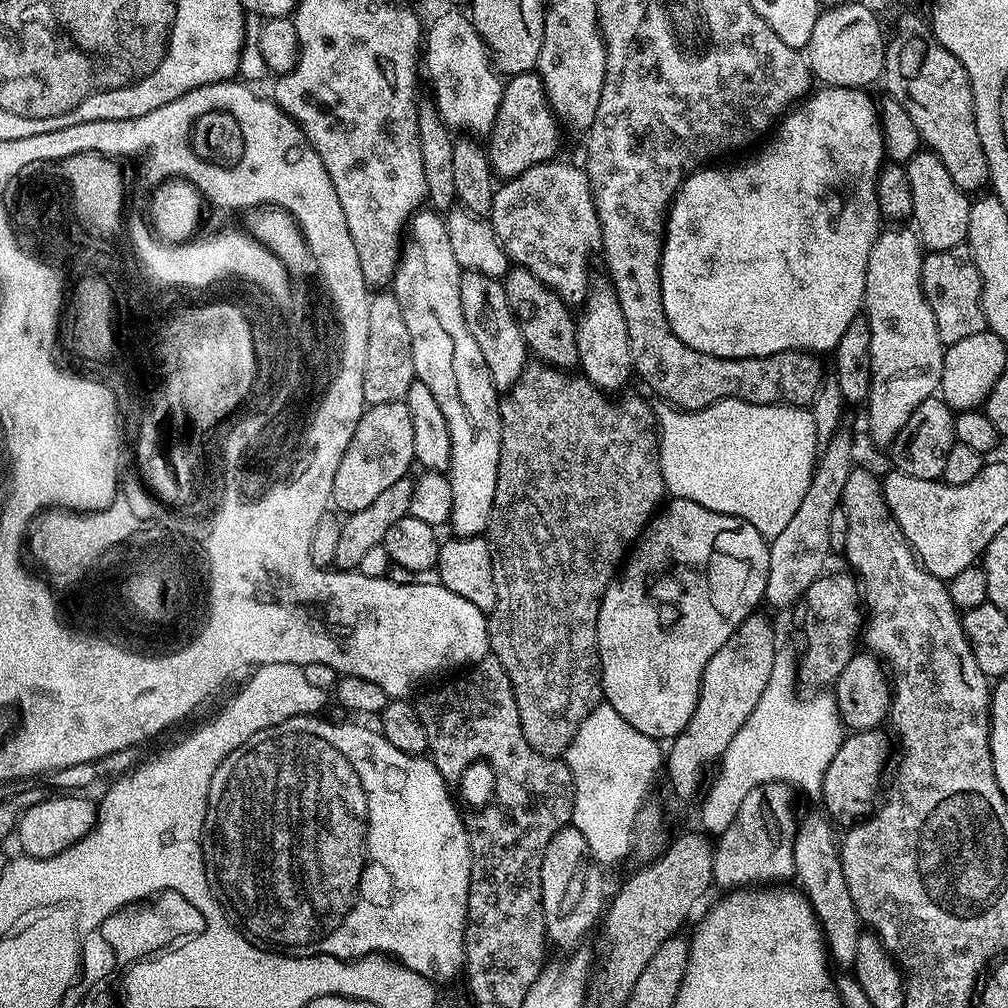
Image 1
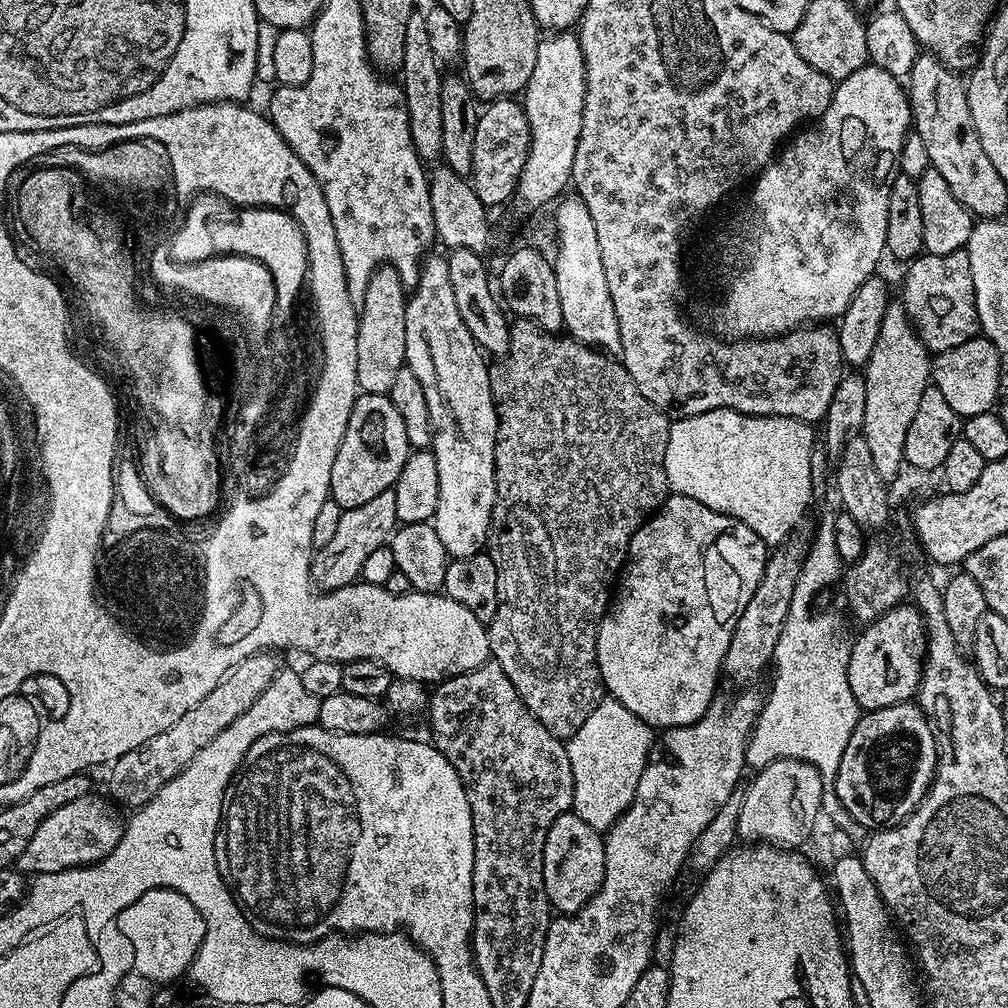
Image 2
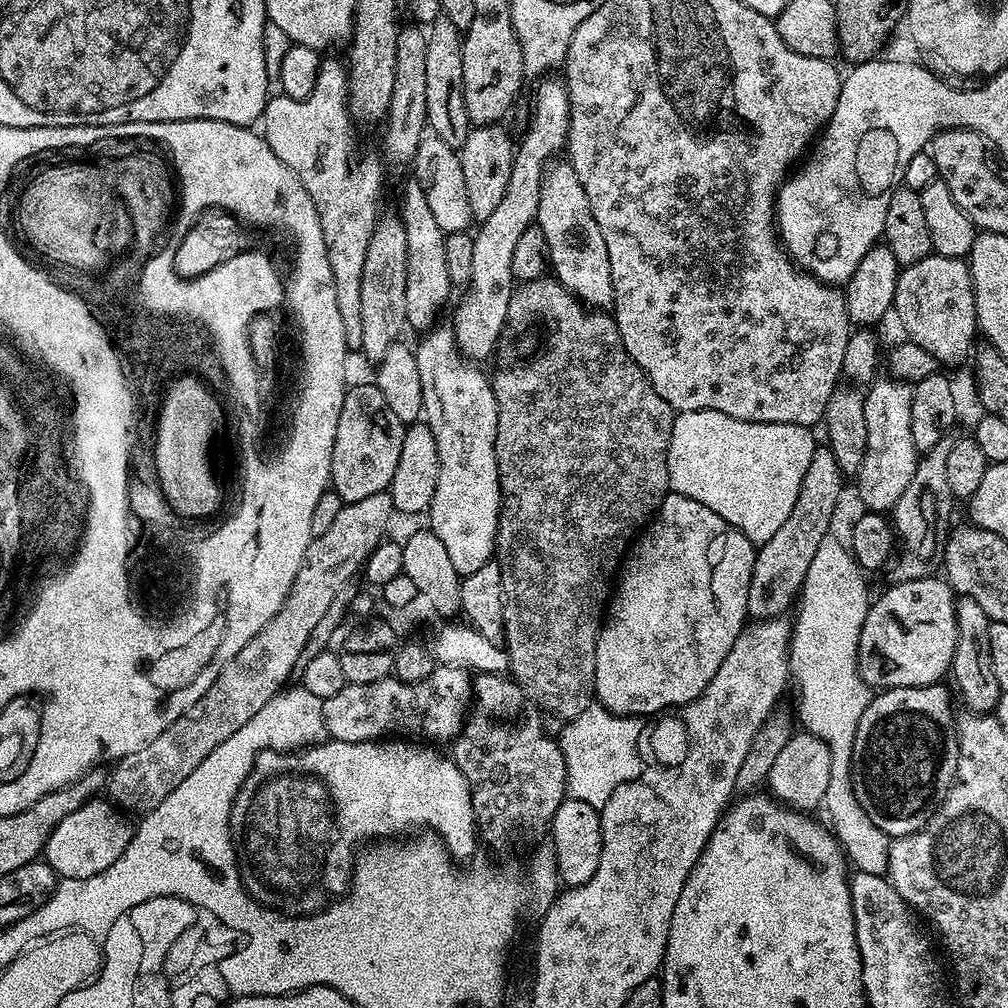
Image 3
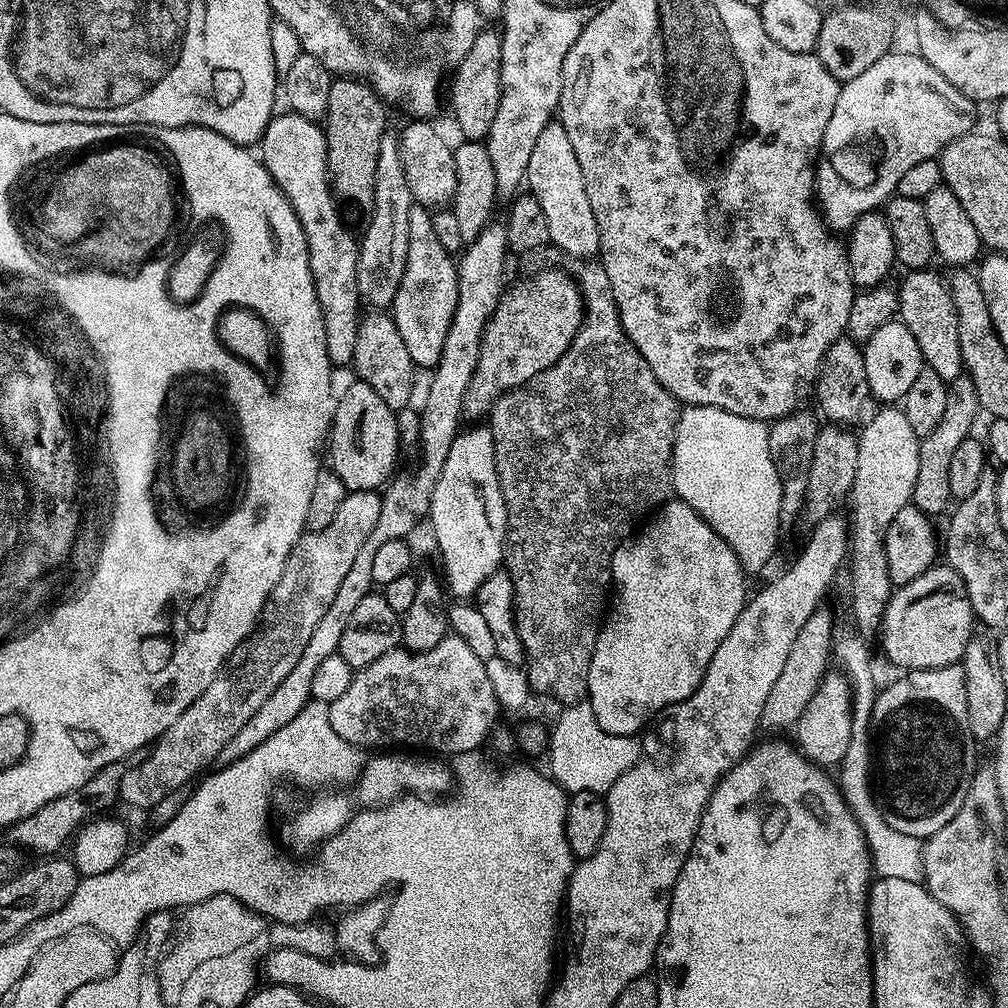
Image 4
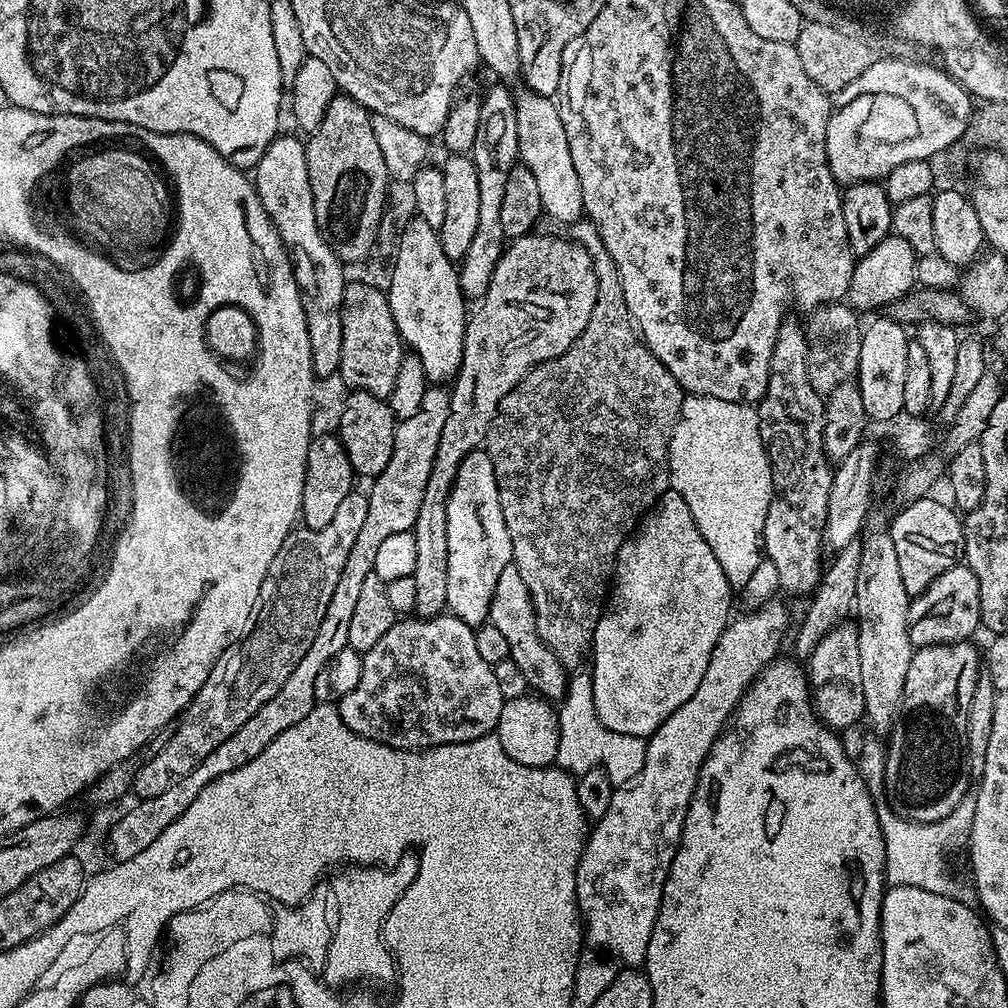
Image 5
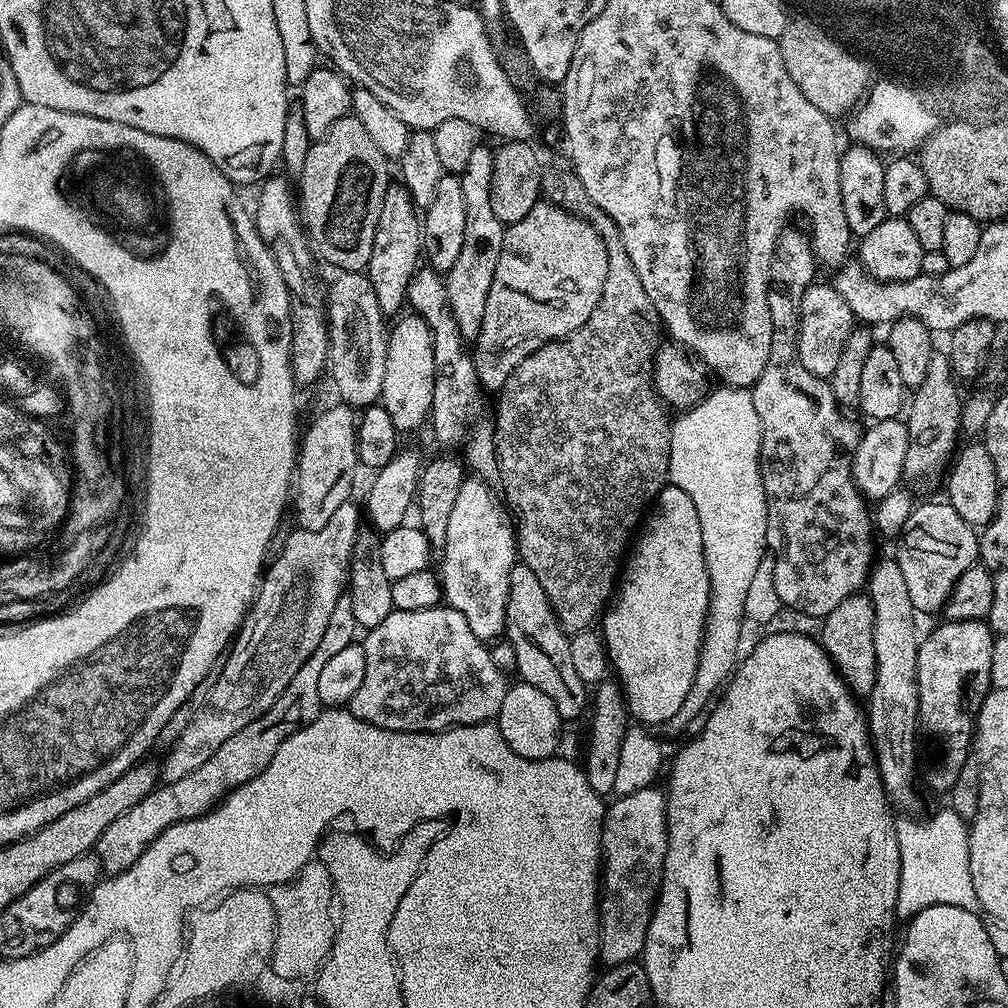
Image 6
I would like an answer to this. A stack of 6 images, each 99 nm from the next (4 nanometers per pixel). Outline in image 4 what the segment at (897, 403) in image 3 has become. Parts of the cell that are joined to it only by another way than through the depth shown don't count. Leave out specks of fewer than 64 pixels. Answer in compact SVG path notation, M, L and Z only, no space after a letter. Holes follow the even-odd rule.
M880 406L867 417L858 432L858 470L854 473L854 486L850 493L852 516L850 515L850 564L852 560L852 616L861 633L875 633L882 622L884 608L892 596L894 585L888 576L884 532L894 522L898 510L909 507L914 478L918 478L918 450L921 437L914 434L903 407Z

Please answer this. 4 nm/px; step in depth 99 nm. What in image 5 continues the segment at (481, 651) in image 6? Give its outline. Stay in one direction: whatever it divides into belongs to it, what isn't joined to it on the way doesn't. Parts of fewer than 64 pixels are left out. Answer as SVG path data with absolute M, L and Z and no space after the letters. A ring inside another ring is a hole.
M441 614L438 616L429 616L427 618L400 618L390 630L386 630L385 636L370 650L363 653L362 678L358 678L358 686L346 694L346 698L338 701L340 717L354 734L362 734L362 738L370 738L374 742L382 742L386 746L395 748L410 748L419 750L422 748L433 748L434 746L446 746L454 742L470 742L474 738L493 735L496 731L496 724L499 722L499 715L502 714L502 708L506 701L506 693L500 685L500 680L496 677L497 669L486 663L485 659L478 654L477 643L475 641L476 633L473 625L462 622L458 617L451 614Z

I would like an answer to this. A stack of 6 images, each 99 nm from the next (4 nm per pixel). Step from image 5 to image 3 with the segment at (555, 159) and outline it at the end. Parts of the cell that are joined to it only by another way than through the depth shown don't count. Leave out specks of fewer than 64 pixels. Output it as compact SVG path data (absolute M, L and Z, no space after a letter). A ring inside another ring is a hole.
M567 162L555 164L544 173L536 215L536 224L542 234L546 234L551 271L581 305L592 310L607 309L612 303L612 279L602 230L598 230L598 222L594 222L586 190L582 190L582 182L578 182L578 174L574 174L572 165Z

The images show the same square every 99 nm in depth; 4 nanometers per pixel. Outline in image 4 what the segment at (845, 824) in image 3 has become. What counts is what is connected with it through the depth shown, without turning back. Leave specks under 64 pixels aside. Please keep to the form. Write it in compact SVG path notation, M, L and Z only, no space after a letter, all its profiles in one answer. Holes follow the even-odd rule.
M844 636L835 641L834 660L841 664L843 675L852 684L852 729L850 730L850 746L846 746L844 760L838 765L838 783L848 809L854 814L858 826L866 840L868 854L872 859L872 871L879 878L906 878L919 881L924 874L924 846L918 837L911 837L894 830L882 818L878 806L872 797L870 773L872 770L872 749L868 747L868 719L874 710L878 683L872 673L872 656L864 645L865 637Z

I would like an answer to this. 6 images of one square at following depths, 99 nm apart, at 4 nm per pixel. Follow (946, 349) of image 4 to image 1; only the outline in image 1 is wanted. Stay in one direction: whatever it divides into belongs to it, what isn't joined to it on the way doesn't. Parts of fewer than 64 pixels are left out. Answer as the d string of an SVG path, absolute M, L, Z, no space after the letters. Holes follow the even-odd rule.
M967 243L925 255L922 262L922 290L930 302L930 310L934 310L934 322L938 322L938 338L945 346L963 342L970 338L970 334L985 331L984 311L980 301L980 275L974 266L974 258Z

